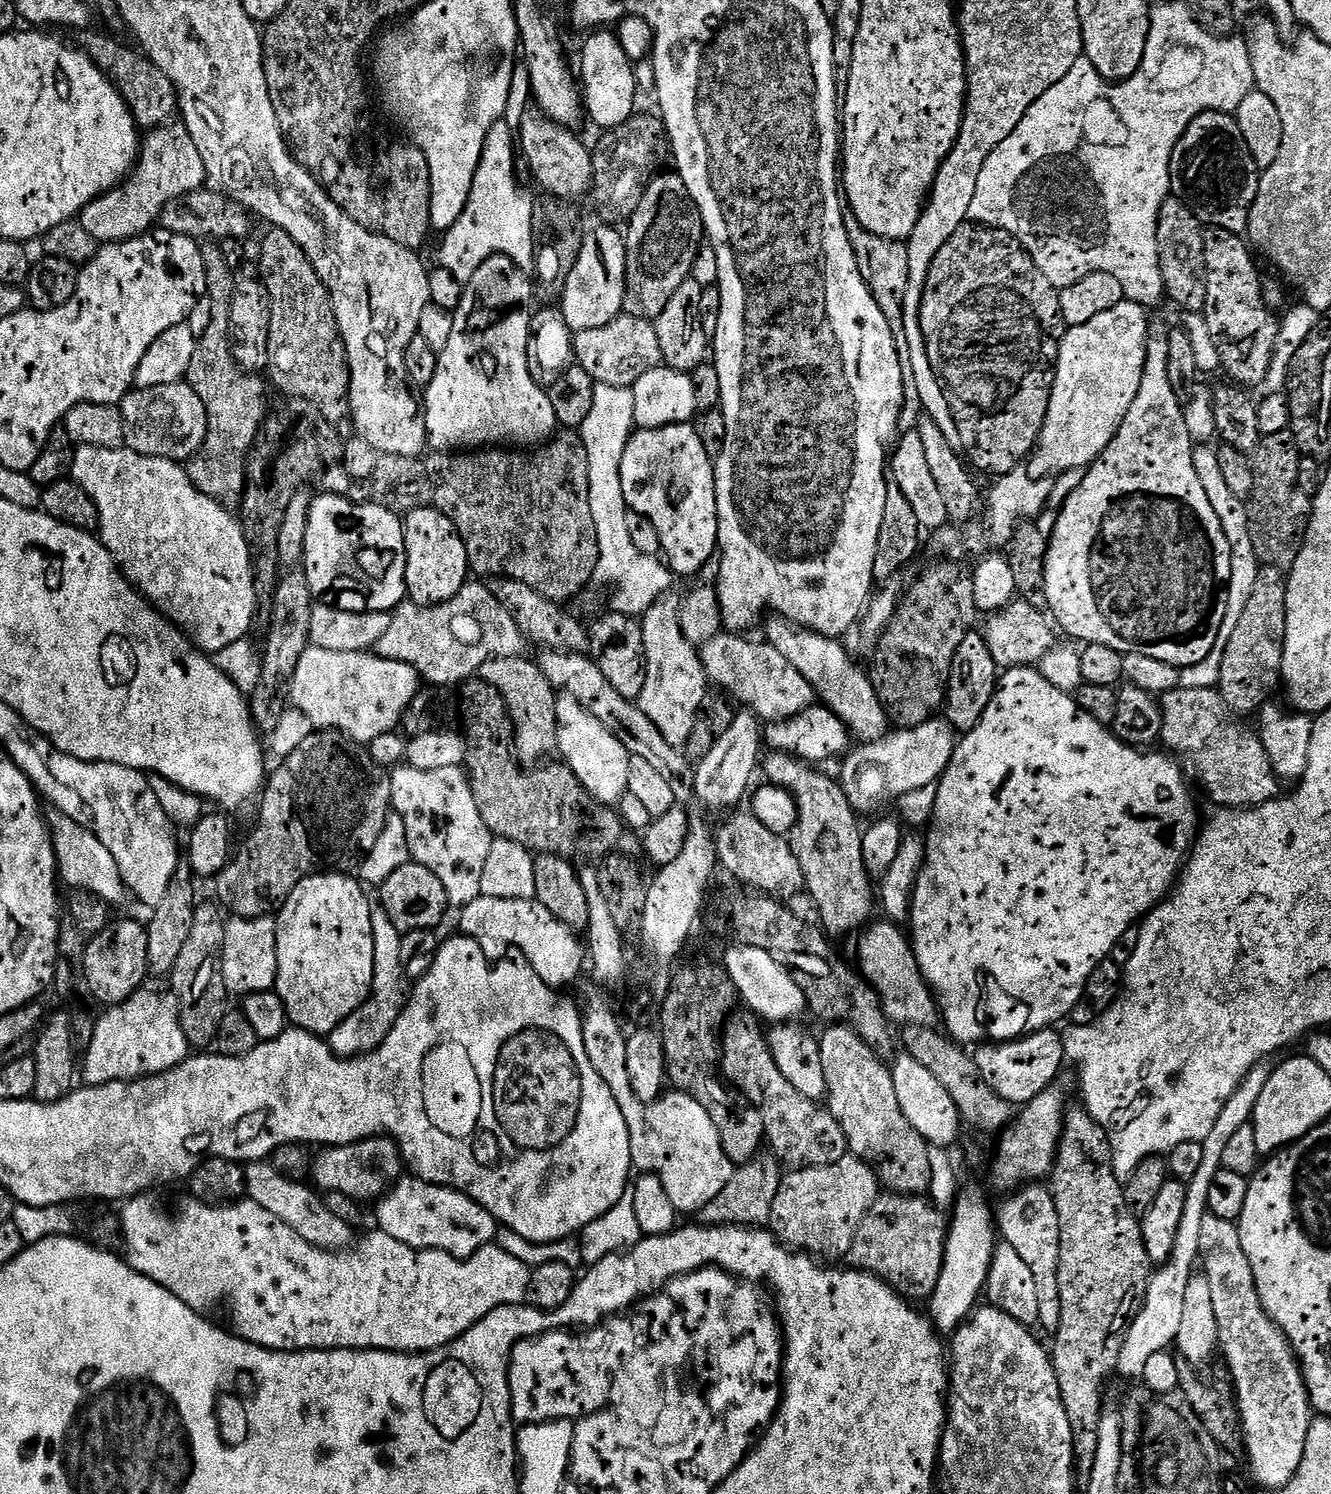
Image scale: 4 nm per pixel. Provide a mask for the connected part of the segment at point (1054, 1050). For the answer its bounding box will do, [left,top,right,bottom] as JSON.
[974,1028,1066,1106]

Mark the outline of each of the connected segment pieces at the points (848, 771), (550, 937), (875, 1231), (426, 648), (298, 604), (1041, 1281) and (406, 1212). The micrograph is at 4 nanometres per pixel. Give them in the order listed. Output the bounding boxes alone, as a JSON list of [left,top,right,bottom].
[[838,718,957,814],[459,895,586,990],[847,1194,946,1297],[375,583,525,685],[247,571,314,733],[994,1182,1060,1330],[375,1174,498,1260]]

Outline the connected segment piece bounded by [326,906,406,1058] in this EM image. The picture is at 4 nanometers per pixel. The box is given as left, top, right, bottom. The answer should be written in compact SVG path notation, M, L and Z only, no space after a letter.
M379 906L372 909L370 926L374 934L372 988L369 989L368 996L362 1004L326 1037L328 1045L341 1058L363 1056L366 1052L374 1051L386 1038L386 1034L390 1034L406 1003L406 977L401 961L402 933L394 926L394 922L390 922L386 910Z

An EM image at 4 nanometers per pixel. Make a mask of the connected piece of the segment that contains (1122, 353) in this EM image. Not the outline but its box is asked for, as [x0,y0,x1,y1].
[1026,302,1150,478]

